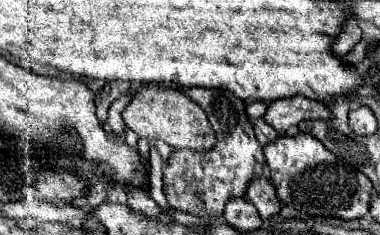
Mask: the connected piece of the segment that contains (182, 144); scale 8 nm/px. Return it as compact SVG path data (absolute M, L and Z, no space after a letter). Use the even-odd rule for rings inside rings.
M141 84L133 94L131 102L123 110L125 124L139 136L147 140L163 140L171 148L189 148L205 152L215 144L215 132L203 108L185 96L179 88L163 88L159 84Z

